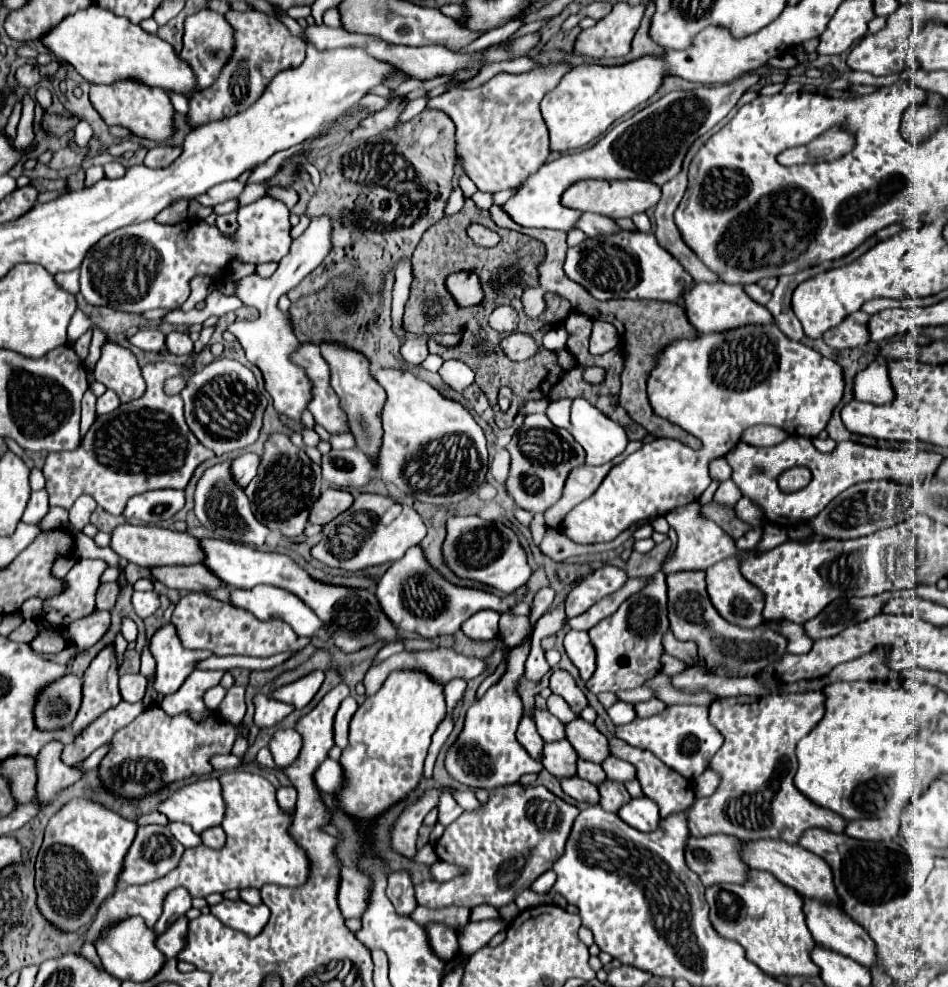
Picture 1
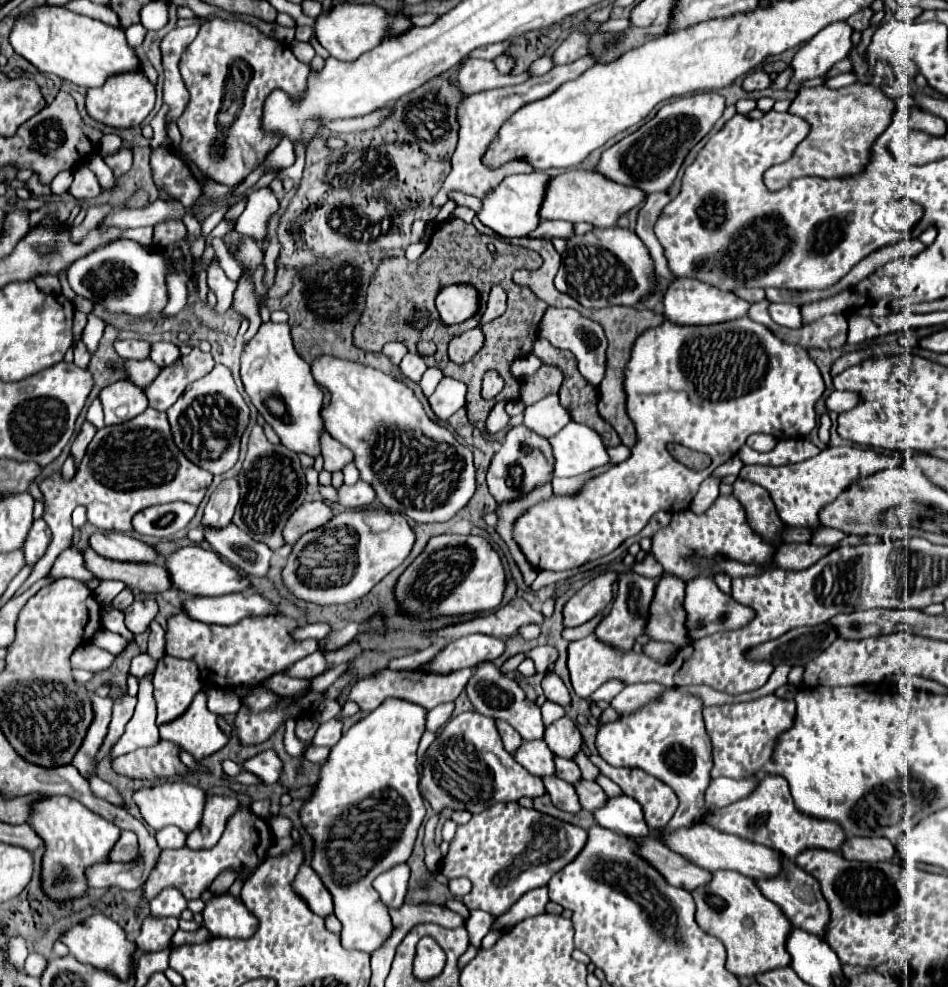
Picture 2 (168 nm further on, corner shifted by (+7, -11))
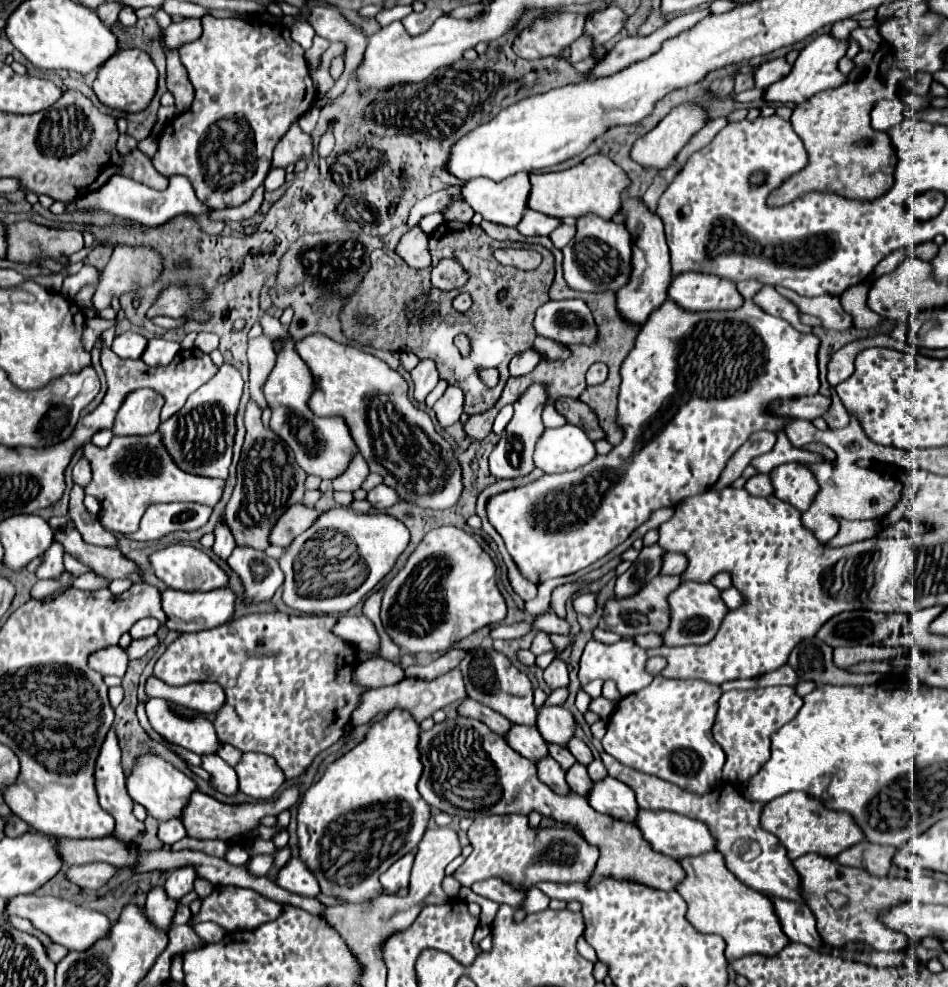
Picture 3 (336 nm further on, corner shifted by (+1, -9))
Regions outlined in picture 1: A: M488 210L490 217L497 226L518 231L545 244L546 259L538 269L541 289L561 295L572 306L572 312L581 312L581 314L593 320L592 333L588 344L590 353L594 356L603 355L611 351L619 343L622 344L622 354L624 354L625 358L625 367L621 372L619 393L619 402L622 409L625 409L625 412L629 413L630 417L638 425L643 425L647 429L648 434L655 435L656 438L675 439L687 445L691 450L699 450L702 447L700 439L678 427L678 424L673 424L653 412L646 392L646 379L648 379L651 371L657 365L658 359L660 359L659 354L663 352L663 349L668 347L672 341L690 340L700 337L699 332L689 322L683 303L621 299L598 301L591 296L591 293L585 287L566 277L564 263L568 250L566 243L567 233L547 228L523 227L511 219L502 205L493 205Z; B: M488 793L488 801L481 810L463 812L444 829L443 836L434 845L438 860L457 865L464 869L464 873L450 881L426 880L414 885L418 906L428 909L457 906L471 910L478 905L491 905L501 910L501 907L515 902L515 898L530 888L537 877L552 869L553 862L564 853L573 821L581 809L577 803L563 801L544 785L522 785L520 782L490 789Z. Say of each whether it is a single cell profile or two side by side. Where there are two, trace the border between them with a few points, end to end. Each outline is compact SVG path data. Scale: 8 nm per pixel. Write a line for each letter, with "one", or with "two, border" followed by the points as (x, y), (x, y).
A: two, border (593, 320), (608, 321), (618, 333), (620, 342)
B: one

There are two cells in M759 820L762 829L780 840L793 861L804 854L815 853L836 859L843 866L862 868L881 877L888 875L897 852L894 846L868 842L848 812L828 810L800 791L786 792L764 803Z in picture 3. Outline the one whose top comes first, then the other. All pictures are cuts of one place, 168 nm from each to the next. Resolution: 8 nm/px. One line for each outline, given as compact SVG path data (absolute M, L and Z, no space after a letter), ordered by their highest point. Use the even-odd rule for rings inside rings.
M800 791L786 792L764 803L759 820L762 829L780 840L793 861L809 853L835 859L848 847L865 840L862 830L848 812L828 810Z
M865 839L848 847L835 859L843 866L862 868L869 874L881 877L888 875L896 852L894 846L874 844Z

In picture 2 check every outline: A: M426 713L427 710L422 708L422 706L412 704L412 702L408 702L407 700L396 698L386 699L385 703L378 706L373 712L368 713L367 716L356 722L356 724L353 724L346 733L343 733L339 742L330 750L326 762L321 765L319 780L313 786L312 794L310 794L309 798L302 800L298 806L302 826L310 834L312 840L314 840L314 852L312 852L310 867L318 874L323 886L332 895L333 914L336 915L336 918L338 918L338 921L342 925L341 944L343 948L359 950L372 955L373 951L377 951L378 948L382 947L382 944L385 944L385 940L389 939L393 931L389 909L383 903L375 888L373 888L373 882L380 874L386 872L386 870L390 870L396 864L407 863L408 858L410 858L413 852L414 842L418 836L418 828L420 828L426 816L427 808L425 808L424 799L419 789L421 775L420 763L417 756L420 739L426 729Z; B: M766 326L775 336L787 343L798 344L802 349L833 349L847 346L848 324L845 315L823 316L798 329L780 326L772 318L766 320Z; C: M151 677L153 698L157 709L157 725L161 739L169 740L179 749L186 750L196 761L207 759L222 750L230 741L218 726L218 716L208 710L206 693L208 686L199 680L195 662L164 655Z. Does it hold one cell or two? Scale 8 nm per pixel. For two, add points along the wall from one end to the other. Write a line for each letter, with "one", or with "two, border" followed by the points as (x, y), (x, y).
A: one
B: one
C: two, border (204, 686), (195, 694), (188, 707), (176, 719), (159, 725)

